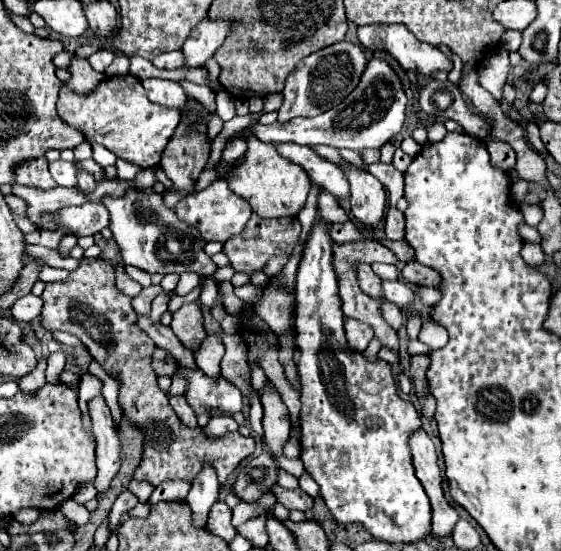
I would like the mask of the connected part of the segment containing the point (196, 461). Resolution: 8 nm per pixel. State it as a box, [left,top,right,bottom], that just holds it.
[40,258,254,488]

